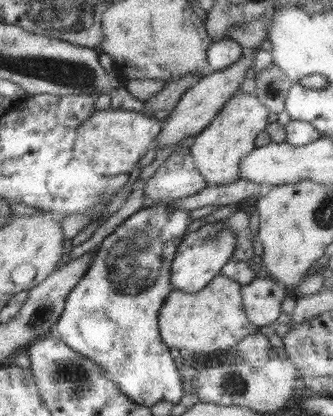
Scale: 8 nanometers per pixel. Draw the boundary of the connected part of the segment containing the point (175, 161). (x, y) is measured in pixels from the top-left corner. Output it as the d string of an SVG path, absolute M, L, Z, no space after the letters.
M171 154L144 186L145 200L179 200L207 187L189 154Z

